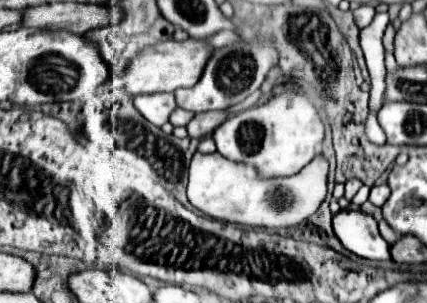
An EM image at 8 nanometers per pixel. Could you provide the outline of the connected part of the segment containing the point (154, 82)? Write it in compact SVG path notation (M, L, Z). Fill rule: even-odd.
M164 41L154 47L146 47L126 69L124 73L124 89L128 93L158 93L158 91L176 91L180 87L192 87L198 83L202 75L202 67L206 67L206 59L210 59L210 51L214 51L208 43L188 43L188 41Z

